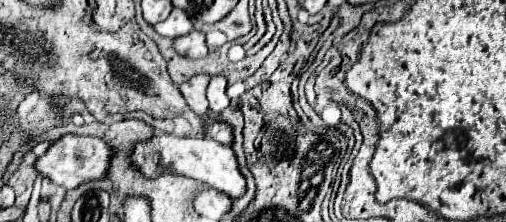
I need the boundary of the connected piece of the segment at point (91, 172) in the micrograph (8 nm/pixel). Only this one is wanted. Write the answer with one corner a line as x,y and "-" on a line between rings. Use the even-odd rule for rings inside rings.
67,134
61,140
57,140
55,144
51,144
49,150
37,160
37,172
41,172
53,184
59,184
59,186
65,186
67,190
73,190
85,182
101,180
111,166
113,152
115,150
101,138

